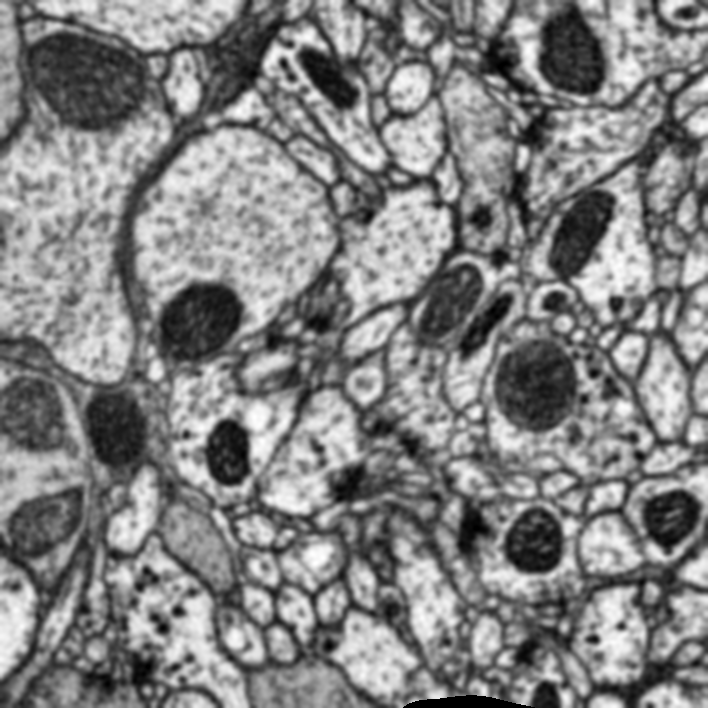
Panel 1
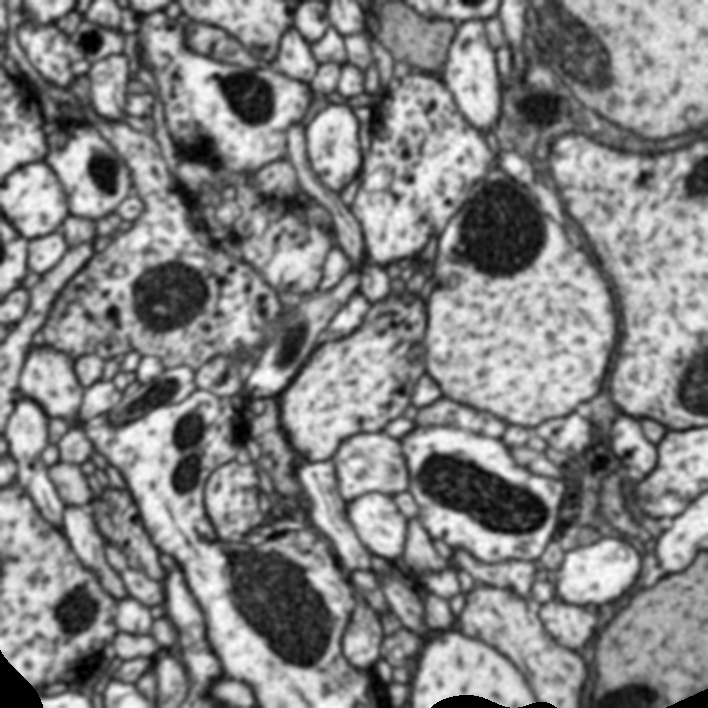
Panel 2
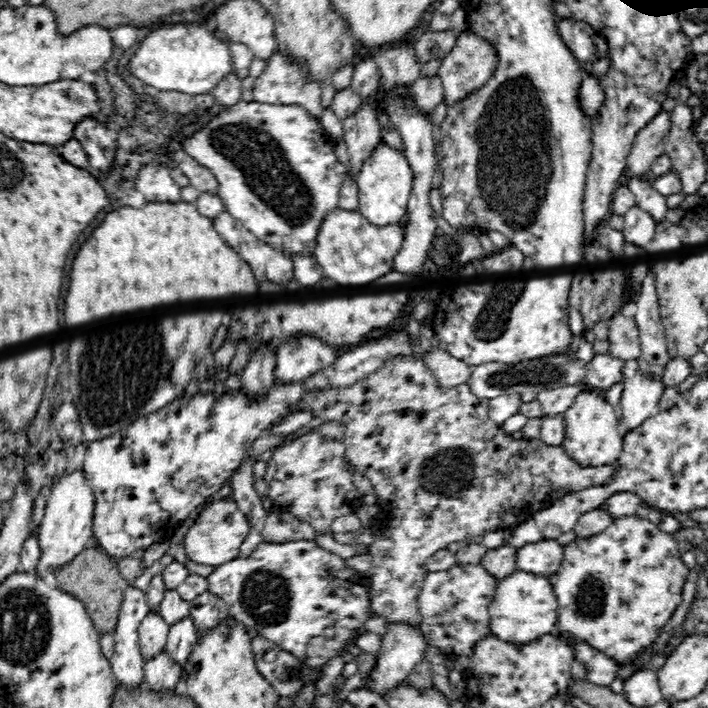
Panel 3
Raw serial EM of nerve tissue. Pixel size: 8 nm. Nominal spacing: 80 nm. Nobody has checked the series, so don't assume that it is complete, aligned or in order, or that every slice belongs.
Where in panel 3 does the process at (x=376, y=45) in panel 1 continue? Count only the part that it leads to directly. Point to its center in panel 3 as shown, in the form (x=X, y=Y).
(x=361, y=131)

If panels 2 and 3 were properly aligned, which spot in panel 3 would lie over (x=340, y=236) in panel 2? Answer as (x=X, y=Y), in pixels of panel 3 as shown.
(x=256, y=464)

